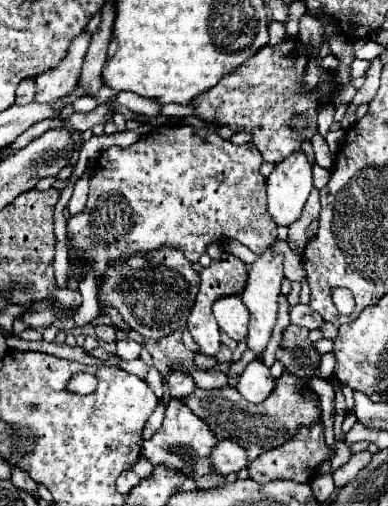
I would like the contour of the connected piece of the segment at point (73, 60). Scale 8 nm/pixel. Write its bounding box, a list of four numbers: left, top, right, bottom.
[34,34,90,104]

